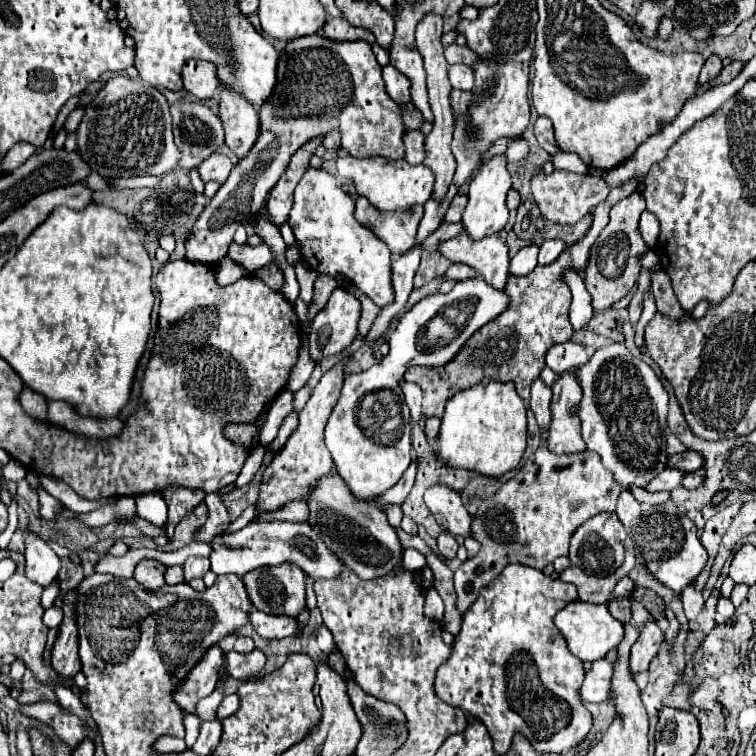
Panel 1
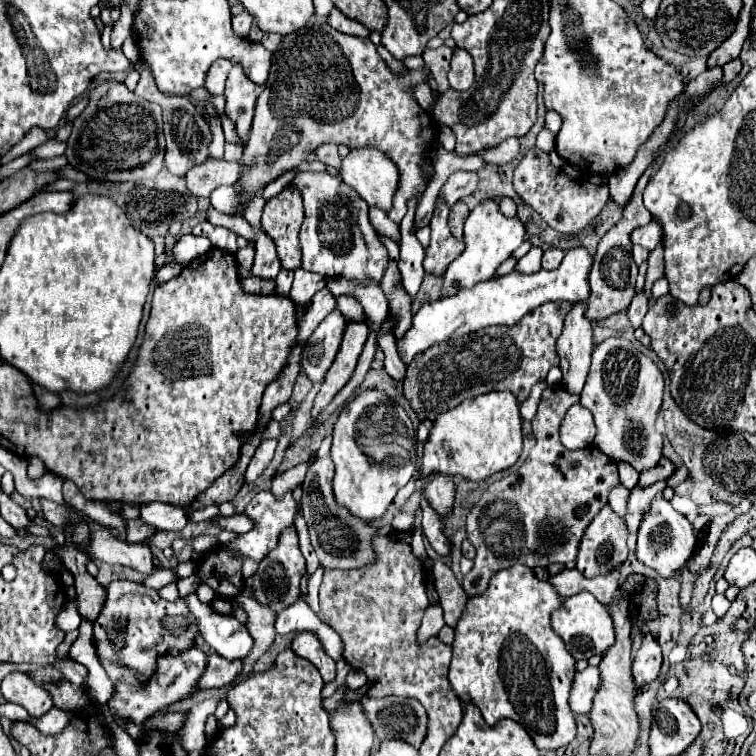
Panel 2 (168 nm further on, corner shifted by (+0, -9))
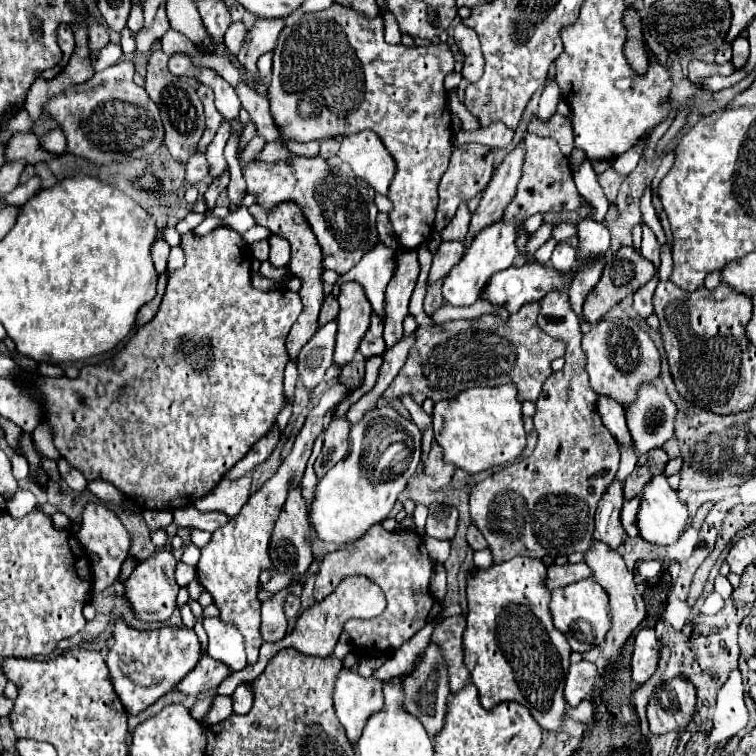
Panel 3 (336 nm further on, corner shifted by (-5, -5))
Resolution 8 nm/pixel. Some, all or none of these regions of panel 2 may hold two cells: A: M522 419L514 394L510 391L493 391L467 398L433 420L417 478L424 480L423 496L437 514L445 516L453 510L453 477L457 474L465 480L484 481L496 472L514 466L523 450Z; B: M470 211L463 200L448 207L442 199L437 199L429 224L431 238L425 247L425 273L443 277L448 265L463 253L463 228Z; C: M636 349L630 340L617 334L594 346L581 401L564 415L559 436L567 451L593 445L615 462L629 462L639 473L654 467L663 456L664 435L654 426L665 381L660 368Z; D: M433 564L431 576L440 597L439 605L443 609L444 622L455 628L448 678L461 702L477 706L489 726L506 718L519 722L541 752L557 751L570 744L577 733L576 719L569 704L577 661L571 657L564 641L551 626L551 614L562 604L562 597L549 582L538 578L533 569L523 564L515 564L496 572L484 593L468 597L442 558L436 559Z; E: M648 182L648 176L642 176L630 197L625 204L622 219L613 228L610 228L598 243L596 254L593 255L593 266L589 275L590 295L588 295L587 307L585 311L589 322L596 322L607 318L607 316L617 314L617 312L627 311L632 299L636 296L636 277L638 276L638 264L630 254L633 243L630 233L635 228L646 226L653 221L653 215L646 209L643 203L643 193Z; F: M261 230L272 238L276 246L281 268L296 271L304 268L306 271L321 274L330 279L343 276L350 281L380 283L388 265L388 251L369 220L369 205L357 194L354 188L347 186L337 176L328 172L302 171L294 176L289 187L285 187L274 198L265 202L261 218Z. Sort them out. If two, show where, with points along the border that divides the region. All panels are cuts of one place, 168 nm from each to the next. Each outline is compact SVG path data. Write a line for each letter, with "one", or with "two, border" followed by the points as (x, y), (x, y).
A: two, border (453, 476), (433, 472), (424, 480)
B: two, border (451, 207), (448, 212), (447, 226), (457, 239), (462, 240)
C: two, border (580, 401), (593, 416), (596, 430), (592, 441), (593, 444)
D: two, border (469, 597), (462, 612), (454, 627)
E: one
F: two, border (289, 187), (292, 186), (298, 191), (304, 211), (298, 234), (301, 266)

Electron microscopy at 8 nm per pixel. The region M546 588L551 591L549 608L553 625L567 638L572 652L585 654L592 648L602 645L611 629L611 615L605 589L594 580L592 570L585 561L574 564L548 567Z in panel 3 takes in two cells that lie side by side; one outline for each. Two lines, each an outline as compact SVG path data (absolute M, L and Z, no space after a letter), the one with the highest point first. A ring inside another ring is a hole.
M585 561L574 564L557 566L552 564L548 567L546 575L546 588L550 591L560 587L569 586L571 583L580 582L586 578L594 578L590 566Z
M586 578L551 591L549 605L553 625L567 638L572 652L585 654L592 648L602 645L611 629L611 615L605 589L594 578Z

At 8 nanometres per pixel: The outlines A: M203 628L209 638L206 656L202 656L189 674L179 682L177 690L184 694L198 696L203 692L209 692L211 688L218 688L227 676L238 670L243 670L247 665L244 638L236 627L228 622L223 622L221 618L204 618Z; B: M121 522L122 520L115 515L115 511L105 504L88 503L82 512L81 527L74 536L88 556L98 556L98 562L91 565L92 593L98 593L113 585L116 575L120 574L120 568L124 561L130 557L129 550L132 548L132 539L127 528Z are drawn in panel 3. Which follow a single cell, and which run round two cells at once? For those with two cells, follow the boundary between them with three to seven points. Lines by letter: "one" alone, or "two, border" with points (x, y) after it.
A: two, border (207, 655), (221, 661), (231, 673)
B: one

